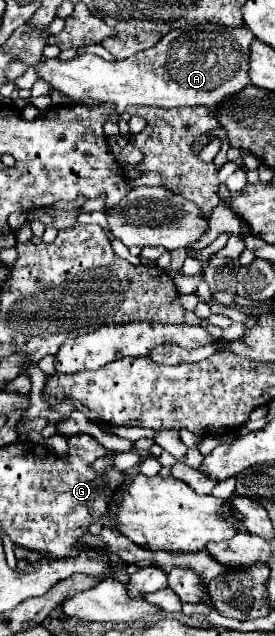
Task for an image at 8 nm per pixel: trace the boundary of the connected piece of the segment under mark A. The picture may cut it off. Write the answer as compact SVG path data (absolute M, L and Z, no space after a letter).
M211 23L187 25L187 27L169 31L153 49L139 51L133 57L123 61L105 61L97 55L81 55L67 63L61 63L59 59L47 59L47 63L39 71L39 77L73 101L101 101L101 103L111 101L117 105L119 115L125 111L127 105L149 105L149 107L155 105L161 109L203 105L211 113L215 113L221 101L227 101L229 97L237 95L241 89L245 89L251 83L249 81L249 45L253 39L255 37L247 29L247 25L237 29L225 29L223 25L211 25Z

